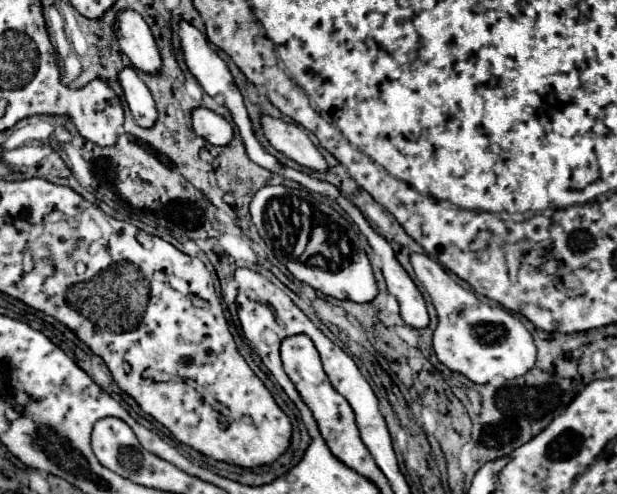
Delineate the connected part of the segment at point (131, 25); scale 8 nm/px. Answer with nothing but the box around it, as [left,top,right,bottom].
[115,9,161,73]

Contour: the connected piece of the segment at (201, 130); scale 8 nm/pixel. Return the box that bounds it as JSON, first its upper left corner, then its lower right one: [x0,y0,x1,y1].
[191,107,233,145]

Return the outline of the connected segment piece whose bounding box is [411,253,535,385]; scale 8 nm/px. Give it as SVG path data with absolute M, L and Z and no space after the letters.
M411 253L415 277L429 293L437 311L437 329L433 331L433 349L437 359L473 383L489 383L495 375L515 379L535 365L535 343L521 319L501 307L481 303L471 291L457 285L451 275L429 255Z

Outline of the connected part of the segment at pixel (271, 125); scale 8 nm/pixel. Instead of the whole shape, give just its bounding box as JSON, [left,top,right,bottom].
[261,115,329,173]

